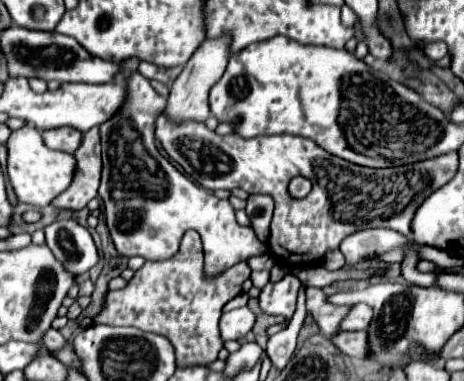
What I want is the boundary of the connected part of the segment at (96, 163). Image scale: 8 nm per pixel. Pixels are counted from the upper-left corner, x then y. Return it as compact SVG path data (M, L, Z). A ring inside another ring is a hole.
M92 128L84 134L82 146L74 152L78 160L78 168L70 188L66 188L58 198L54 198L54 206L80 210L92 198L96 198L100 186L100 172L102 172L102 144L98 128Z

